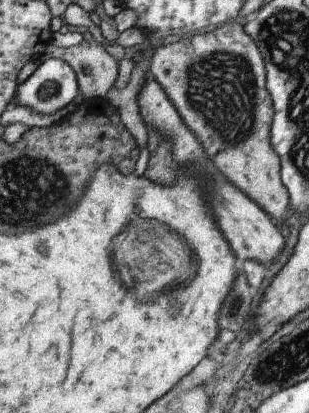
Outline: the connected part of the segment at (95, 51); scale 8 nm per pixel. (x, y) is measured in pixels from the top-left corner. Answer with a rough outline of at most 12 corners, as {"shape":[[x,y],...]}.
{"shape":[[101,38],[48,47],[72,67],[77,102],[105,99],[117,79],[117,62]]}

